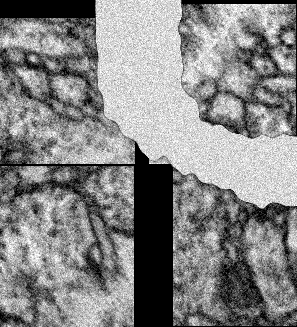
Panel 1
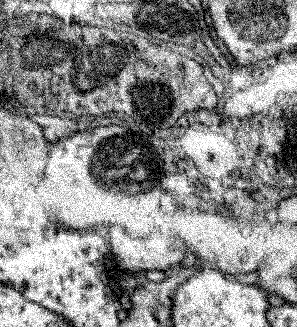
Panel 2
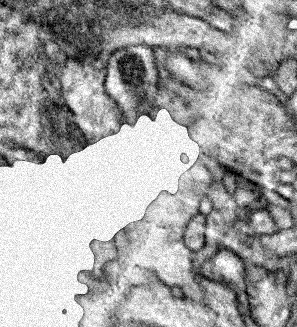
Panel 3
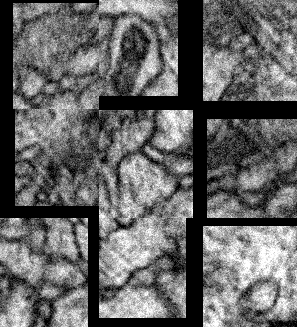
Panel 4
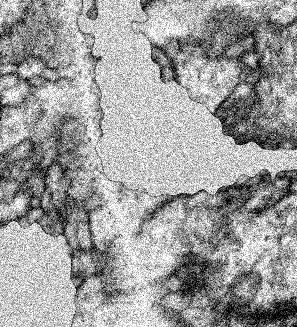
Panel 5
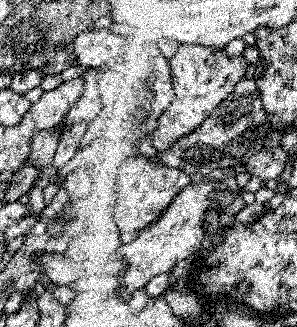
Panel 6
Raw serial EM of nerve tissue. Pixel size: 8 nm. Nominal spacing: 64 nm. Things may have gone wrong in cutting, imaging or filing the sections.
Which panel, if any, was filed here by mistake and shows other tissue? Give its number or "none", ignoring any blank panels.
2

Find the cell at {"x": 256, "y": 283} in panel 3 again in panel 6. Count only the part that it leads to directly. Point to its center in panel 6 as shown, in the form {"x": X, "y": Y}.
{"x": 22, "y": 326}

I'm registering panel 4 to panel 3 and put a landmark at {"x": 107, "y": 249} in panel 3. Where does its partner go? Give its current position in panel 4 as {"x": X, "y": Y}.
{"x": 172, "y": 224}

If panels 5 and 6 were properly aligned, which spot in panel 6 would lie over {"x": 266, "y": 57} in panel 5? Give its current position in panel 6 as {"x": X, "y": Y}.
{"x": 266, "y": 55}

